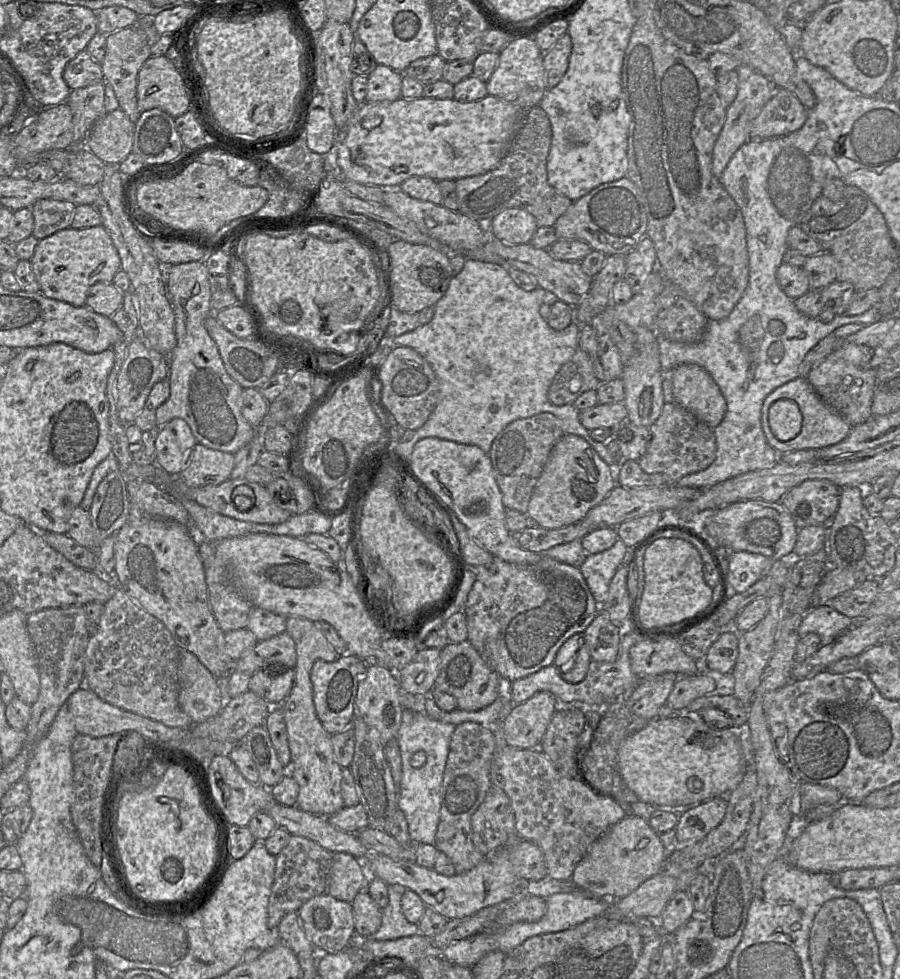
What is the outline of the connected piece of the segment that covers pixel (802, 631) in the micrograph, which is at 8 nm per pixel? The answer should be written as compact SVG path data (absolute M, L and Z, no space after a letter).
M829 605L811 607L802 619L798 635L803 638L808 633L816 633L821 645L829 645L847 630L853 629L854 620L839 613Z

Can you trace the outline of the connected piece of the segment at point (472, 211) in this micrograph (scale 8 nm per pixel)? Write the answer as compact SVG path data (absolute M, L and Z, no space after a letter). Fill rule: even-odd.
M540 105L520 111L516 131L499 165L485 173L456 180L459 212L480 220L493 218L506 208L518 207L531 213L540 226L553 226L573 201L558 193L547 179L547 158L552 140L552 127Z

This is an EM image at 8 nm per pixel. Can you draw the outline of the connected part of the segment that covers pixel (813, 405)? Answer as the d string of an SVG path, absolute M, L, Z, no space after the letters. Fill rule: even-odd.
M797 378L772 391L764 400L762 406L762 429L767 442L779 454L800 450L822 449L842 442L850 433L851 425L842 415L827 405L816 393L806 378ZM787 400L798 405L802 416L802 429L797 437L790 441L778 440L771 431L769 424L769 410L778 401Z

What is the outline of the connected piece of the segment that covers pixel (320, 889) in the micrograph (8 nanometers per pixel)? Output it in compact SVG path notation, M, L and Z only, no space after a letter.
M291 835L288 844L276 856L274 882L268 902L268 926L272 930L282 918L298 909L314 896L327 892L332 853L316 842L298 835Z

